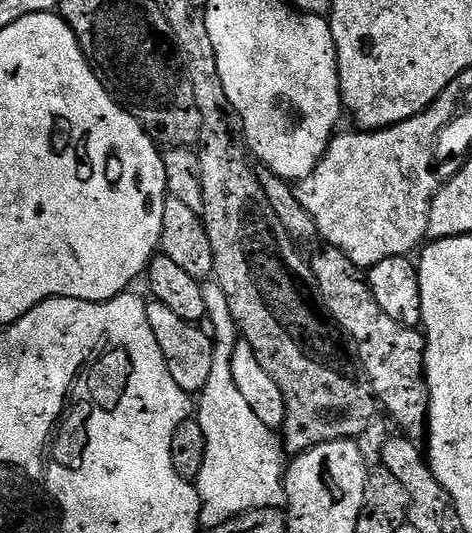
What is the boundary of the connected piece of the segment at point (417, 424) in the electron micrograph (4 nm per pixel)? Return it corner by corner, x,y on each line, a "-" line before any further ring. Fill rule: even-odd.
326,246
324,248
325,251
321,251
318,253
317,256
311,260
311,266
313,268
313,276
317,278
317,288
321,290
322,297
325,298
325,307
328,308
329,312
333,314
333,319
335,322
341,326
342,331
345,332
346,336
350,340
353,339
357,343
361,343
357,347
355,347
355,355
356,358
359,360
364,372
368,375
370,381
373,382
373,391
377,395
377,402
380,404
382,408
385,407
387,410
393,414
393,419
395,422
398,423
399,426
402,427
404,438
412,439
414,441
421,441
426,438
427,435
427,420
429,418
429,385
425,375
425,336
422,334
420,330
416,327
404,327
403,325
399,325
395,321
391,321
391,317
387,317
387,313
383,313
383,309
379,309
379,301
375,301
375,297
371,293
371,289
369,288
369,281
368,278
363,274
362,268
358,266
354,260
349,259
343,252
340,251
337,247

